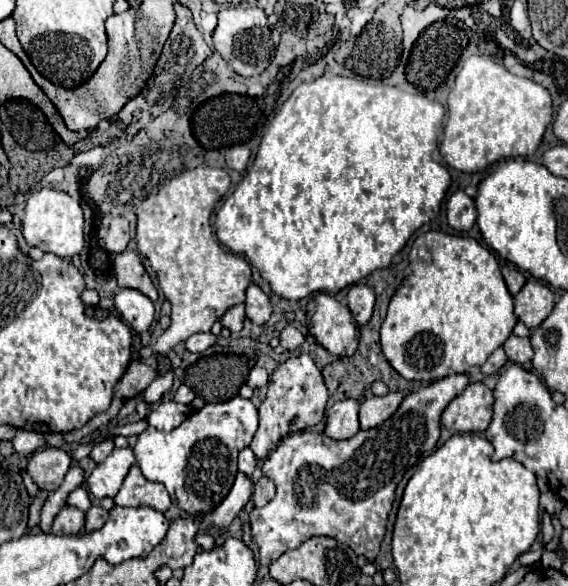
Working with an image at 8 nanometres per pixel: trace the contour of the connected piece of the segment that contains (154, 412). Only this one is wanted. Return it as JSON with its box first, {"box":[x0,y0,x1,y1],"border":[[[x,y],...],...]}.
{"box":[145,400,191,430],"border":[[[163,400],[159,404],[153,404],[145,416],[145,420],[157,428],[157,430],[173,430],[177,428],[187,416],[191,414],[191,408],[189,406],[183,406],[175,400]]]}

